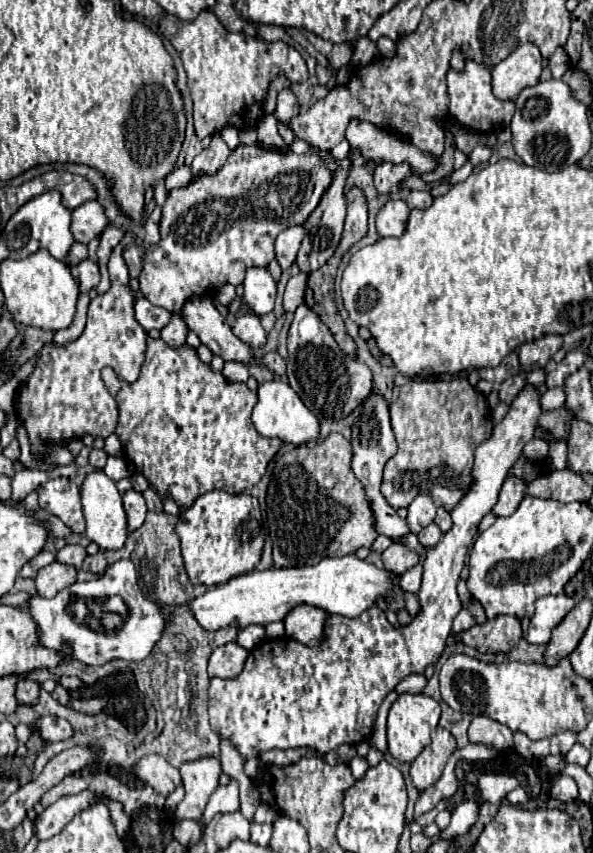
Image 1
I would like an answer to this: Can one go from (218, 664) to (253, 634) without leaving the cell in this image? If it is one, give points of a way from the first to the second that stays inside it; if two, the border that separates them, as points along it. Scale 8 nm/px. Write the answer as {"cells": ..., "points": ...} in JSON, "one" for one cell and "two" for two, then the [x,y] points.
{"cells":"two","points":[[236,641],[237,644],[239,644],[239,646],[242,646],[245,650],[248,651]]}

